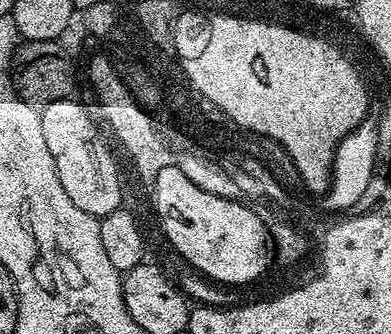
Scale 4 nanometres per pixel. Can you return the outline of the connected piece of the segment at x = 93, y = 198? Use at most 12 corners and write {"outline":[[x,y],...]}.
{"outline":[[74,98],[40,124],[68,200],[101,220],[122,178],[94,118]]}

